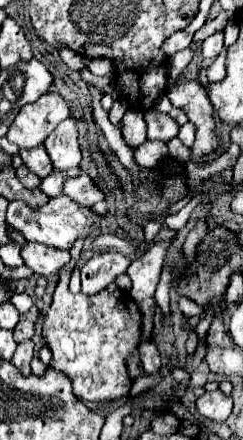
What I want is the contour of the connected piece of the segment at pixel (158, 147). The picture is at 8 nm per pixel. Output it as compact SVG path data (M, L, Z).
M147 140L135 150L134 157L140 166L154 168L168 154L169 152L166 143L160 140Z

